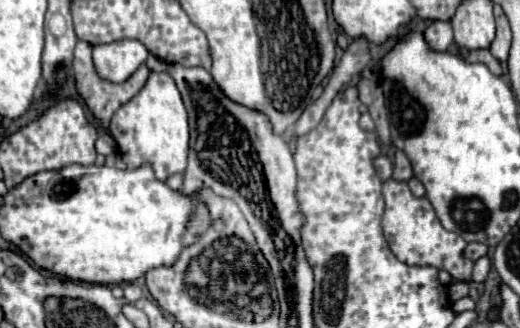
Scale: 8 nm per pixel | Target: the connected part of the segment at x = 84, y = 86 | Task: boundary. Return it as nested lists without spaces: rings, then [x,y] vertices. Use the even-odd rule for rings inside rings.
[[[80,40],[74,48],[74,62],[72,62],[72,74],[74,74],[74,82],[76,82],[76,90],[78,94],[82,96],[82,100],[86,102],[86,106],[90,108],[92,116],[96,118],[98,126],[100,128],[108,128],[110,124],[110,118],[112,114],[122,106],[126,104],[132,96],[138,94],[138,90],[144,86],[146,78],[148,78],[148,68],[146,66],[140,66],[140,70],[136,70],[136,74],[132,74],[132,78],[128,78],[126,82],[122,84],[114,84],[114,82],[106,82],[102,78],[98,78],[96,70],[94,70],[94,64],[92,64],[92,46],[84,40]]]

